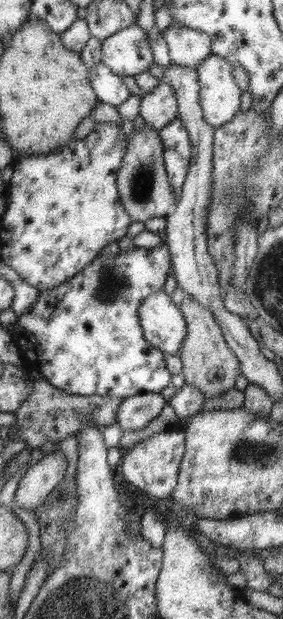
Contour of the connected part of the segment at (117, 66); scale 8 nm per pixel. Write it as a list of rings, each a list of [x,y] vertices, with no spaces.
[[[137,22],[102,42],[101,63],[118,76],[138,76],[154,64],[148,31]]]

